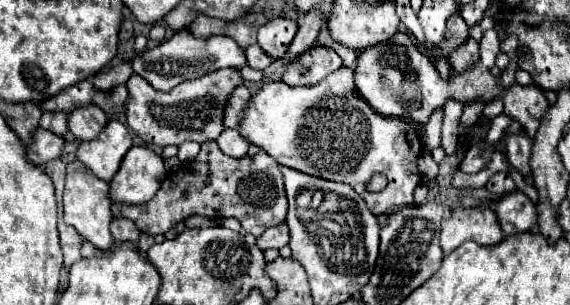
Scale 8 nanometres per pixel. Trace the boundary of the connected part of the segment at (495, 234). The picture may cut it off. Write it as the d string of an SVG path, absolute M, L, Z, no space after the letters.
M452 207L448 219L442 221L440 247L444 255L452 253L464 241L476 241L478 245L496 245L502 241L502 229L496 213L490 207Z

